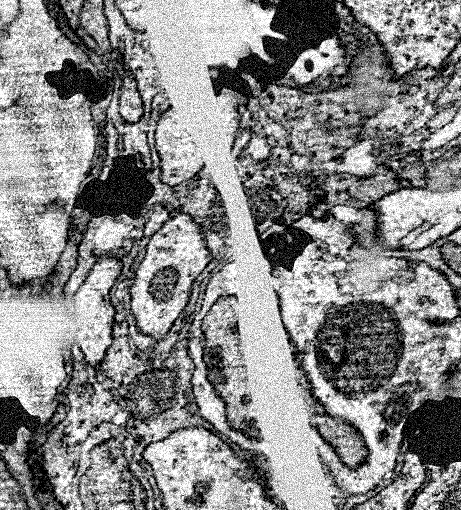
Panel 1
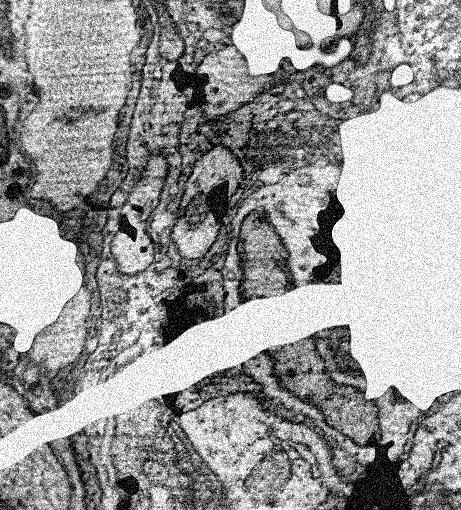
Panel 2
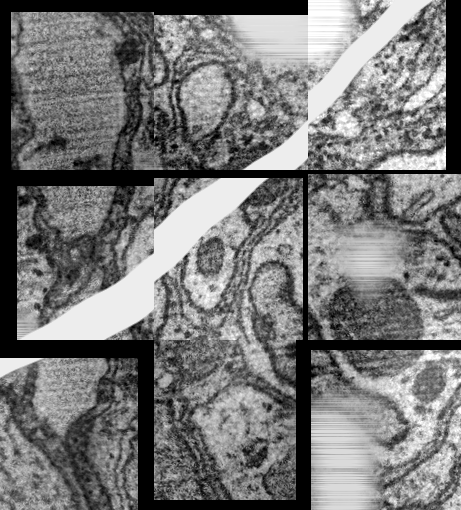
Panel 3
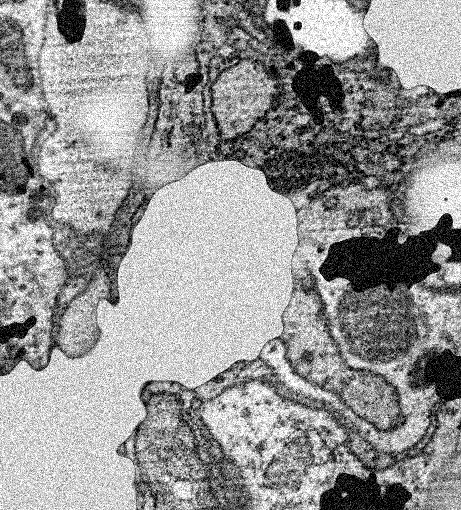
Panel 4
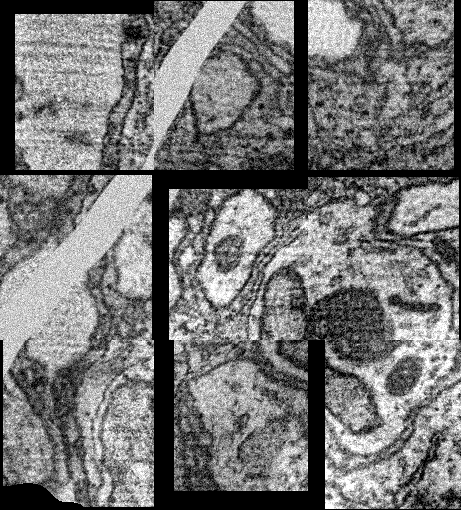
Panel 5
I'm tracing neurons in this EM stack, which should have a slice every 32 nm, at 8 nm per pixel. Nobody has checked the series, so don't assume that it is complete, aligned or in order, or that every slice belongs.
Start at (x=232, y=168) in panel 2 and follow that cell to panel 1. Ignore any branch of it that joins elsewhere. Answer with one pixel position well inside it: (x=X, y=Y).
(x=176, y=257)

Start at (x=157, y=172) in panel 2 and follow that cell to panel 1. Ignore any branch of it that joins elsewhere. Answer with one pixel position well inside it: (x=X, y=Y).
(x=95, y=315)

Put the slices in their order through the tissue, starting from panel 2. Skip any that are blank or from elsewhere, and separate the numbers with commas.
2, 4, 5, 3, 1

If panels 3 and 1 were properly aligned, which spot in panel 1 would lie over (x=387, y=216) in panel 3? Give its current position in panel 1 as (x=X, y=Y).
(x=381, y=243)

